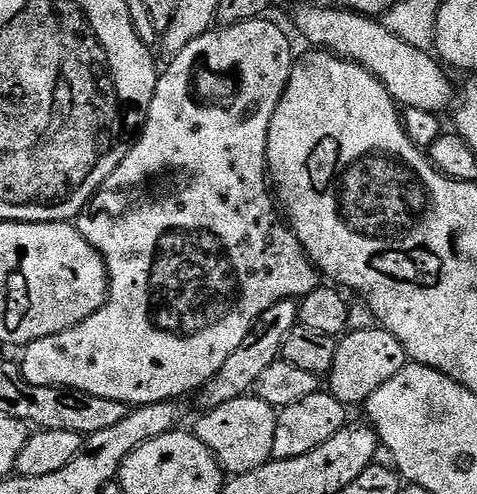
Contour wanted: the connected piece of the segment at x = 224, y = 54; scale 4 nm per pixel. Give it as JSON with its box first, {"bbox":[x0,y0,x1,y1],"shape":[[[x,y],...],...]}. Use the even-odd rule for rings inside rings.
{"bbox":[20,17,319,407],"shape":[[[266,17],[244,19],[241,23],[208,30],[189,42],[178,56],[165,64],[166,67],[158,77],[152,105],[146,112],[145,124],[136,142],[124,157],[124,161],[120,161],[117,169],[103,181],[97,195],[86,204],[76,220],[78,231],[102,254],[102,260],[106,262],[106,276],[110,279],[106,304],[96,313],[92,313],[92,317],[80,321],[80,325],[59,335],[26,344],[21,352],[23,355],[22,359],[20,358],[20,370],[23,379],[27,379],[32,385],[67,387],[139,407],[169,399],[181,400],[181,395],[201,389],[218,372],[220,365],[224,365],[224,361],[228,361],[228,357],[236,353],[244,337],[248,337],[248,329],[254,324],[254,320],[260,318],[268,308],[282,299],[297,300],[299,297],[305,297],[319,287],[319,272],[312,266],[306,248],[284,222],[276,206],[271,184],[268,182],[268,129],[272,113],[276,113],[276,105],[290,80],[290,69],[296,62],[295,56],[290,56],[289,37],[268,20]]]}

